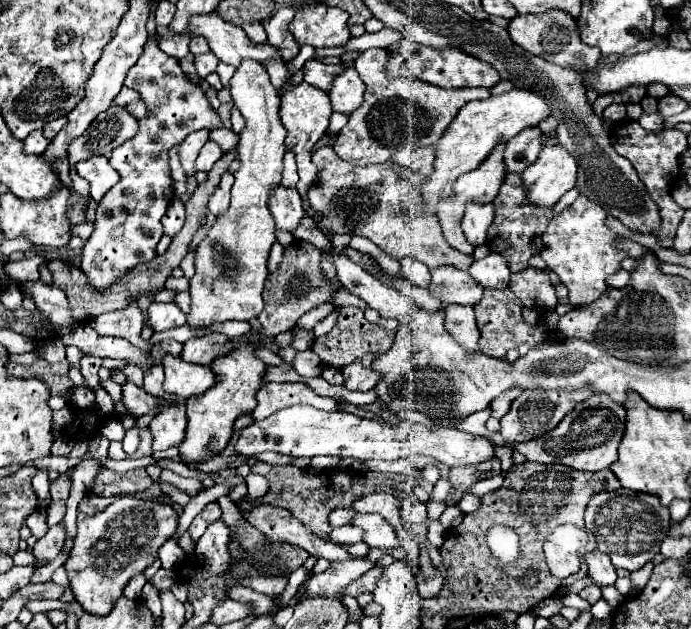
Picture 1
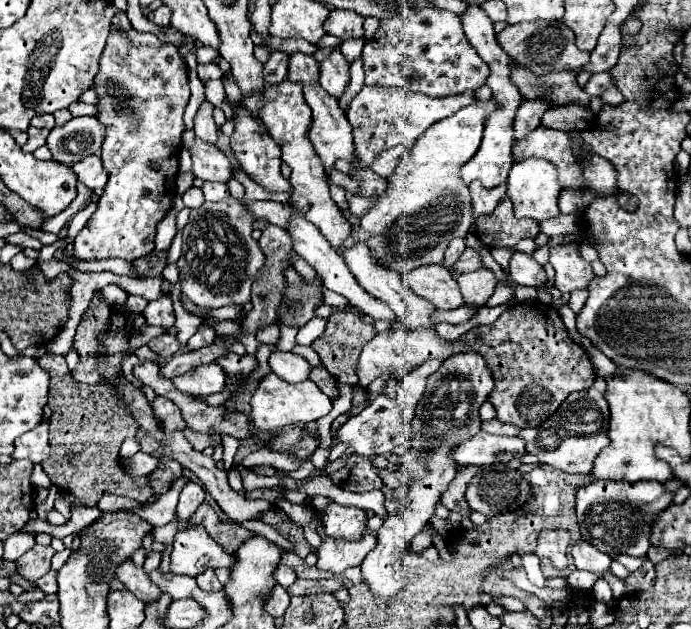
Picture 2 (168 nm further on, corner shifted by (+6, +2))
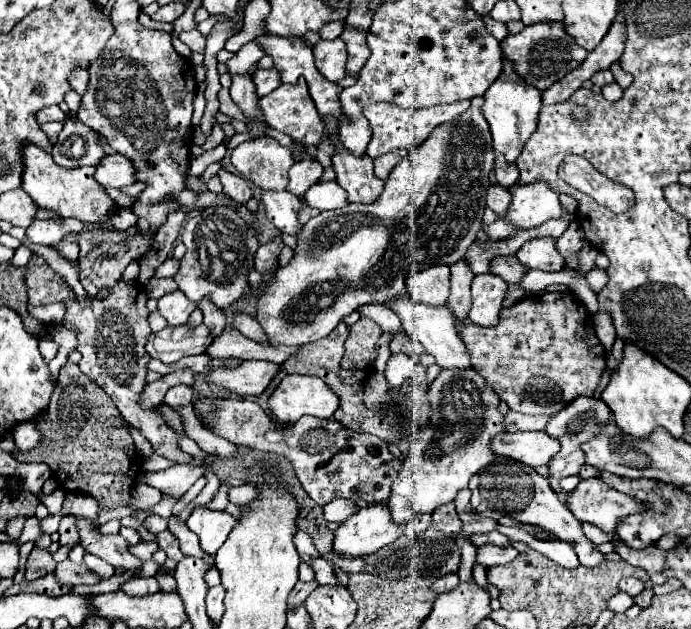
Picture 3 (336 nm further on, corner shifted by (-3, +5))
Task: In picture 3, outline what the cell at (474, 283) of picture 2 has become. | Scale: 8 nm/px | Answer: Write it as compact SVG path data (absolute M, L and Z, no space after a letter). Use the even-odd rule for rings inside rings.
M475 275L473 285L473 303L469 309L469 321L481 327L493 327L499 321L501 303L507 295L507 283L499 275Z

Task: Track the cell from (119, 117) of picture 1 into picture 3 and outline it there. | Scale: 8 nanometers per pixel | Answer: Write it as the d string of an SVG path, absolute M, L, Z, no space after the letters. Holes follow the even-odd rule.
M67 117L57 143L53 145L53 159L61 167L95 165L105 155L99 133L87 127L77 117Z

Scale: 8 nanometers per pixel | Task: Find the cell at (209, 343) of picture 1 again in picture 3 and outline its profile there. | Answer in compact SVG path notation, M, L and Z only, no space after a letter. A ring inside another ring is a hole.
M203 299L201 303L199 303L199 309L203 311L203 323L209 327L209 331L211 331L211 335L213 337L219 337L221 335L221 331L225 329L225 315L223 315L223 311L221 309L217 309L211 301L207 301L207 299Z

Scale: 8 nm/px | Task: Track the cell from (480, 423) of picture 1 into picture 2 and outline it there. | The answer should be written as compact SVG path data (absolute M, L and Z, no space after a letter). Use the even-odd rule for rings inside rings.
M596 378L588 390L570 394L566 402L562 402L562 406L546 422L542 422L542 426L520 430L518 436L526 442L526 450L538 456L542 464L554 466L566 474L590 472L594 458L602 452L602 448L610 444L608 438L610 410L604 400L604 390L606 390L604 378Z

